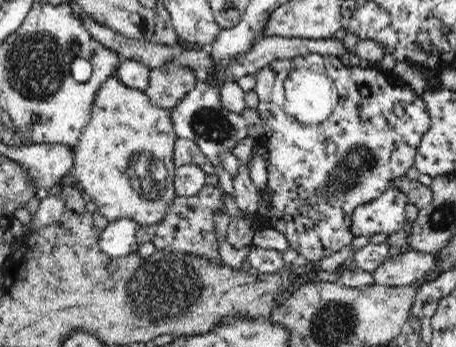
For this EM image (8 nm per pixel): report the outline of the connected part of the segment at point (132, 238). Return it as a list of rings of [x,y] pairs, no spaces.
[[[123,217],[111,221],[101,232],[99,247],[110,257],[125,257],[136,242],[136,234],[142,226],[137,221]]]

